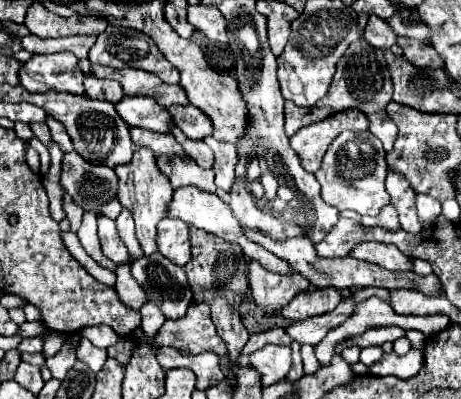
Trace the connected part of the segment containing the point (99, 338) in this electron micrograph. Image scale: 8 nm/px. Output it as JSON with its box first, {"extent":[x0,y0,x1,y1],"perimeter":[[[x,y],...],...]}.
{"extent":[80,325,120,349],"perimeter":[[[107,325],[90,326],[80,331],[80,337],[88,339],[92,345],[102,349],[108,349],[116,341],[120,341],[120,335]]]}

